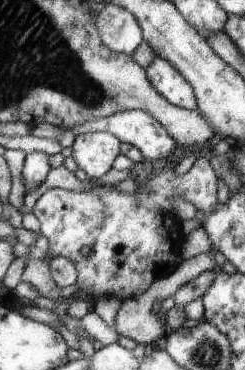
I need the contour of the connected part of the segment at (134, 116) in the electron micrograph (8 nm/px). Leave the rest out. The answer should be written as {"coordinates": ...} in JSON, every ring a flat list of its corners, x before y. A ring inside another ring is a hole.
{"coordinates":[[139,109,124,110,123,112,117,112,117,114,84,122,83,124,75,124,65,128,59,127,59,129,69,130,75,136,96,131,105,131,114,134,122,143,127,143,137,148,144,160,151,160,151,165,152,160,161,160,161,158,173,154,175,148,177,148,177,144,175,144,176,140,173,140,172,135,167,134,168,130,165,130,165,127,160,122,157,122,157,119,153,115,150,115,148,111]]}

